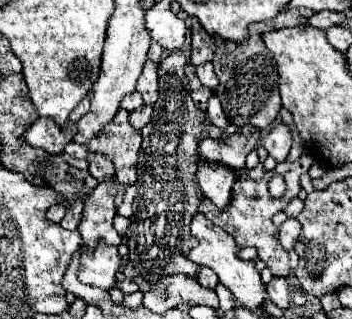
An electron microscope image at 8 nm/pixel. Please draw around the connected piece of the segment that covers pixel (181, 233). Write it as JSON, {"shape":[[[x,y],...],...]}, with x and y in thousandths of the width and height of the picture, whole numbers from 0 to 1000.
{"shape":[[[477,160],[449,204],[455,298],[438,323],[432,373],[403,404],[403,461],[392,492],[392,567],[381,618],[381,668],[369,680],[364,737],[364,812],[415,881],[455,881],[472,862],[523,856],[557,868],[568,831],[540,818],[523,793],[557,774],[557,749],[540,730],[540,699],[574,636],[568,580],[557,567],[557,467],[580,429],[585,348],[563,342],[545,317],[534,241],[523,235],[528,179],[517,160]]]}

